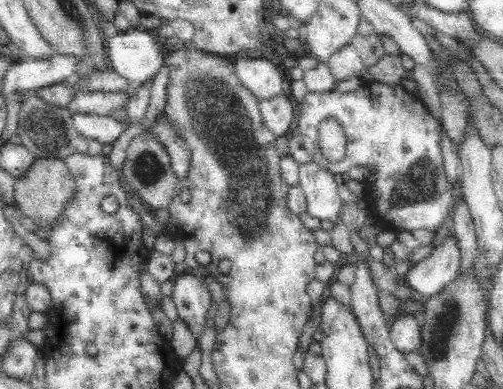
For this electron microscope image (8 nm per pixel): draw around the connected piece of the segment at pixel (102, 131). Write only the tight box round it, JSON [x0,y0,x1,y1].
[75,114,128,144]

